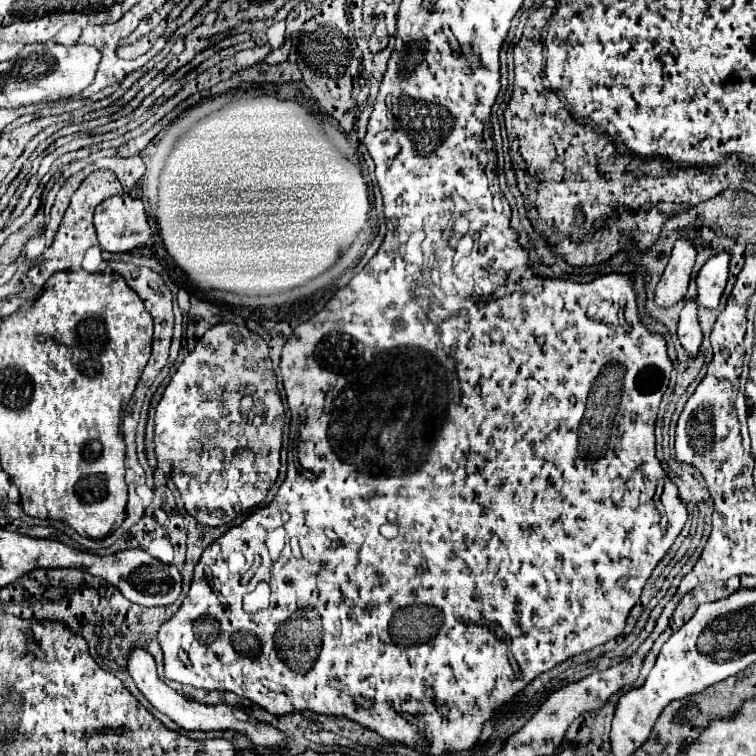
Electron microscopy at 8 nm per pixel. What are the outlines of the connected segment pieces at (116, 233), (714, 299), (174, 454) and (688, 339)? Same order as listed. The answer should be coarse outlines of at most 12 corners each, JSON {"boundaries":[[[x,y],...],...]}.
{"boundaries":[[[108,197],[94,209],[100,247],[132,251],[152,237],[144,203]],[[730,253],[710,257],[698,277],[698,305],[716,309]],[[218,323],[154,415],[202,525],[262,503],[284,405],[266,341]],[[684,301],[678,339],[690,355],[702,343],[698,305]]]}

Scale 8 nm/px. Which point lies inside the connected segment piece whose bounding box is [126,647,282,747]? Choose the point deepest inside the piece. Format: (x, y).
(191, 715)

